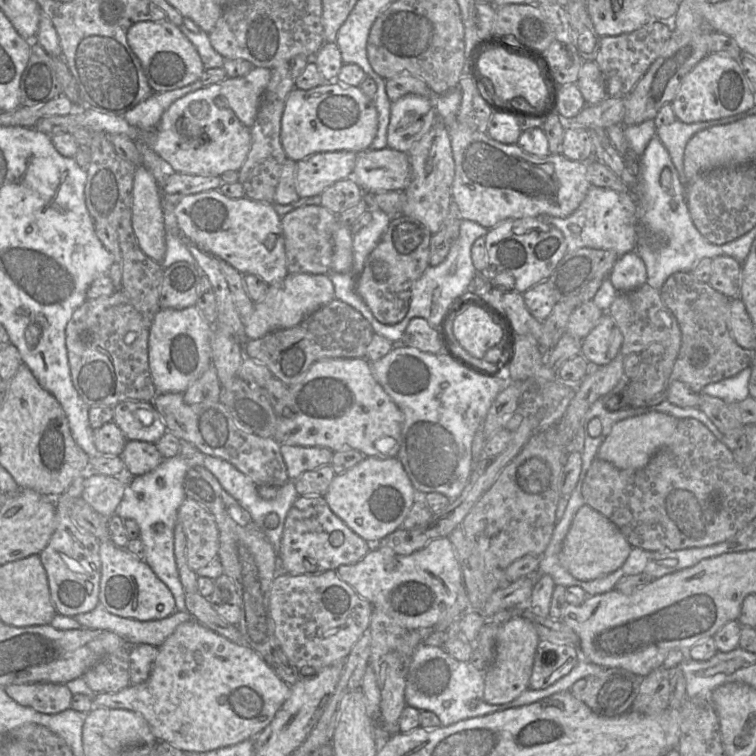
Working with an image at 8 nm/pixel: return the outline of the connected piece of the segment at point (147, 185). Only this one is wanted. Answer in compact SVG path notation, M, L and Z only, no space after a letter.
M143 165L137 166L134 175L132 226L141 250L161 263L166 253L161 192L154 176Z

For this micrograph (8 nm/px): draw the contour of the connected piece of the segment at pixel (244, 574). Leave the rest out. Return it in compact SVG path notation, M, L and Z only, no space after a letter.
M195 466L187 471L183 490L186 498L205 507L217 524L220 536L218 559L224 573L234 582L240 598L240 620L235 626L241 633L242 641L255 650L284 682L295 684L303 676L289 664L276 638L275 623L270 611L270 590L277 574L278 554L250 513L223 489L204 466Z

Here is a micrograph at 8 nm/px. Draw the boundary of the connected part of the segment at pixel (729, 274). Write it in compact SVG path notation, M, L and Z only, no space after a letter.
M729 256L712 258L709 284L728 298L739 298L742 264Z

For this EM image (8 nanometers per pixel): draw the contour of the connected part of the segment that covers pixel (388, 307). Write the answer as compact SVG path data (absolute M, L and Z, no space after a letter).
M397 215L392 217L380 242L367 257L356 282L356 292L379 322L393 325L406 316L410 307L412 286L430 266L432 235L418 219Z

